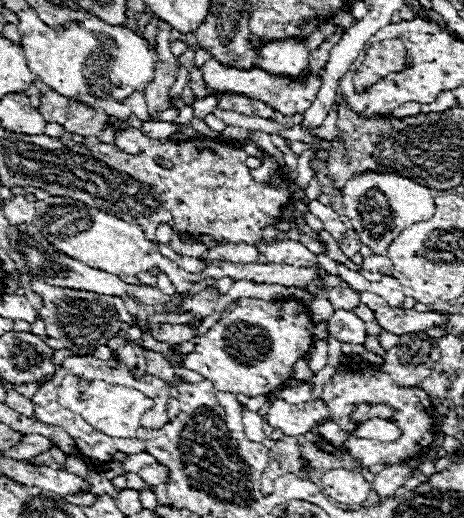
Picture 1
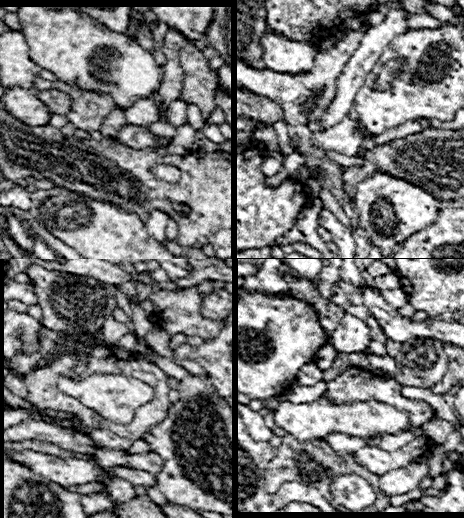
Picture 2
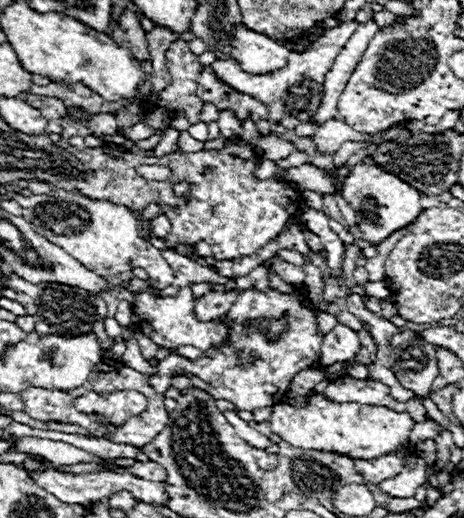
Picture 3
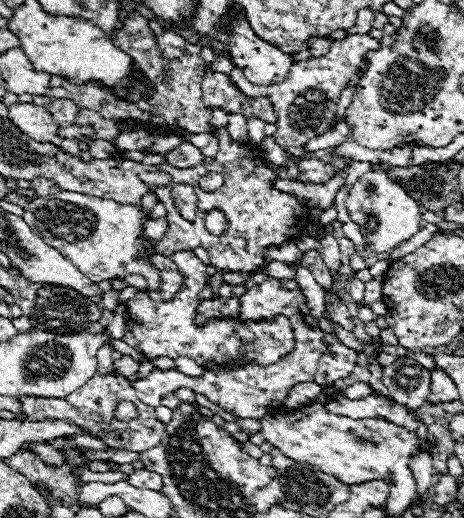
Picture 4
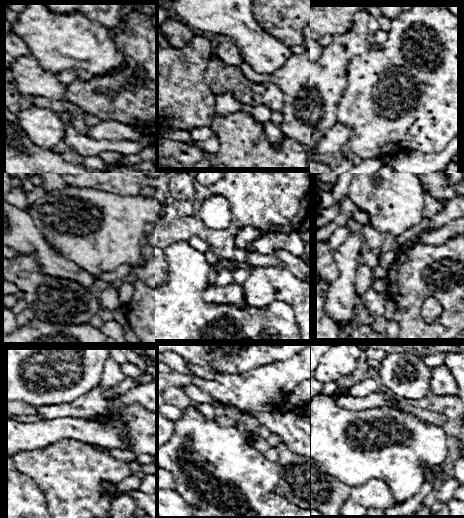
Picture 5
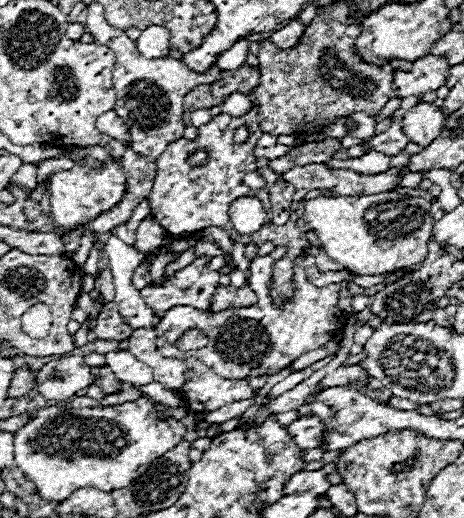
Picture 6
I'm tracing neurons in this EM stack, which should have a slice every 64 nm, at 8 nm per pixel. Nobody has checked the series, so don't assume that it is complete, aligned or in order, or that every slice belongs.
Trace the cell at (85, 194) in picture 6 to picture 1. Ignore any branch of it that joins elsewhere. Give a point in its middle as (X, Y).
(381, 206)

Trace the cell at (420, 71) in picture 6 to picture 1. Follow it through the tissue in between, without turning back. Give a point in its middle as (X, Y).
(3, 66)

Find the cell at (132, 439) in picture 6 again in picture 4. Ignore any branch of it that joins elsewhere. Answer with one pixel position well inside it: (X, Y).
(354, 451)

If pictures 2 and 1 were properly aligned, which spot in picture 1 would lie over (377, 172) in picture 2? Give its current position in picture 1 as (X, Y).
(367, 161)

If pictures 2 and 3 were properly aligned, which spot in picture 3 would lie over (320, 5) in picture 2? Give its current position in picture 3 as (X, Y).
(298, 9)

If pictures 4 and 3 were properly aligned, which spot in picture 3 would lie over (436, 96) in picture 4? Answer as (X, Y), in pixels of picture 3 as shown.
(428, 75)

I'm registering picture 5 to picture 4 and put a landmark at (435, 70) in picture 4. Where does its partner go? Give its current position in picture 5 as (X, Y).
(427, 77)

